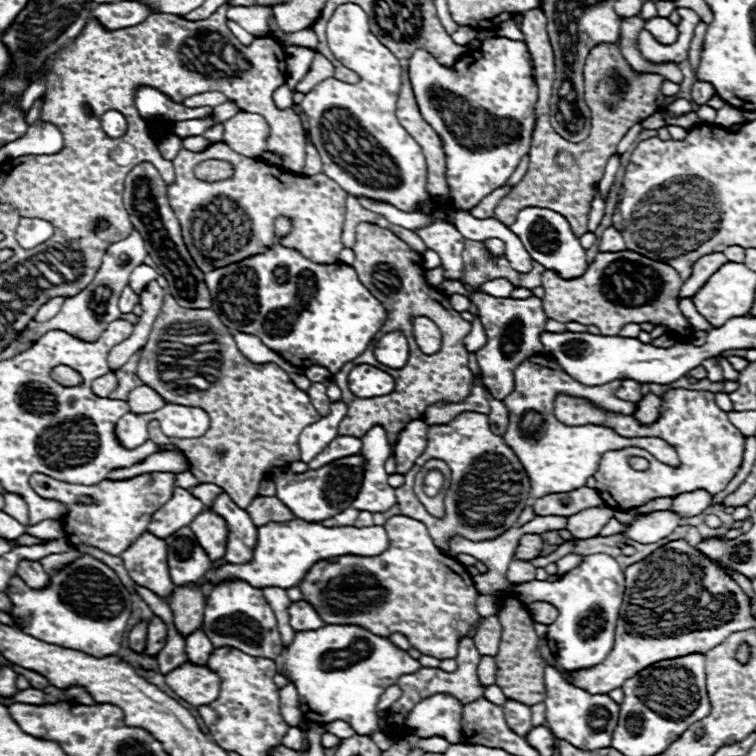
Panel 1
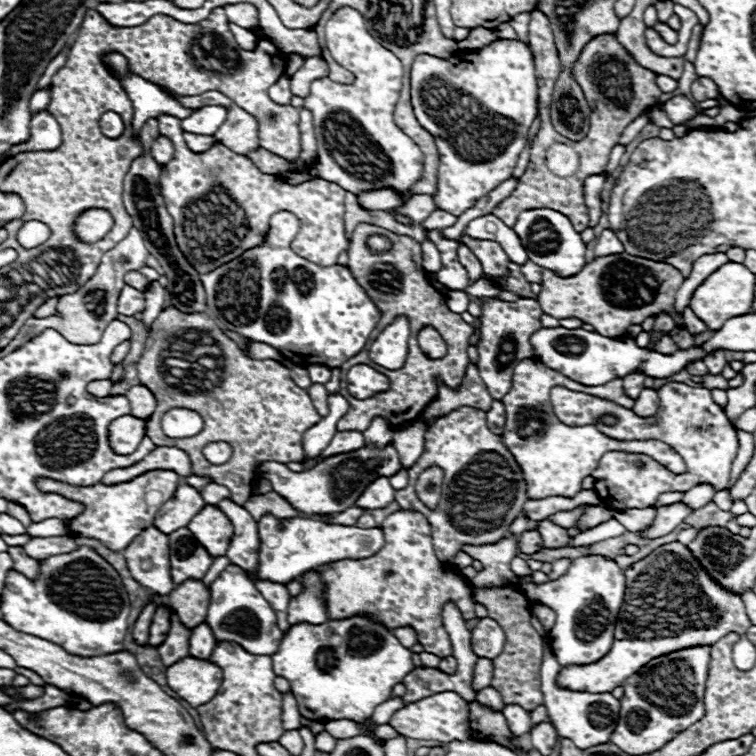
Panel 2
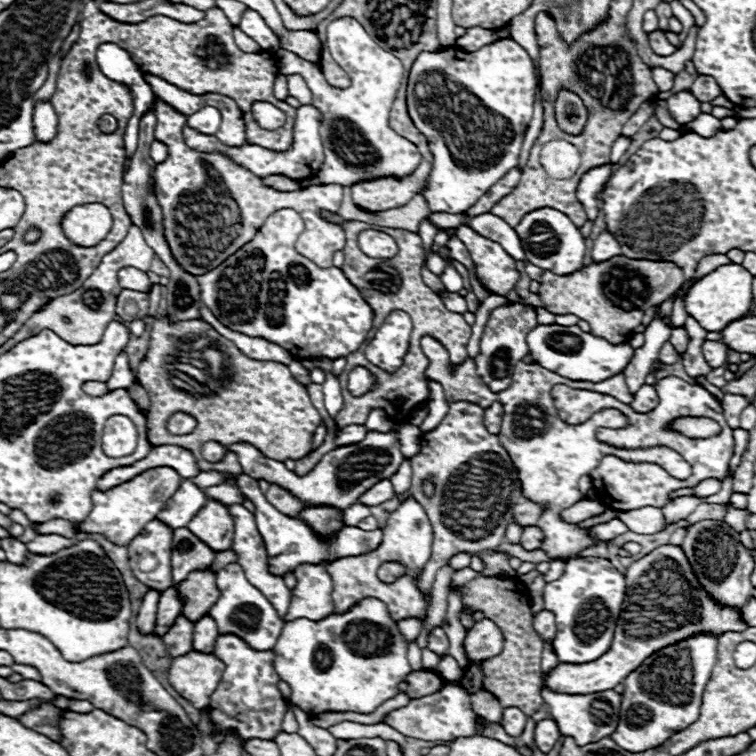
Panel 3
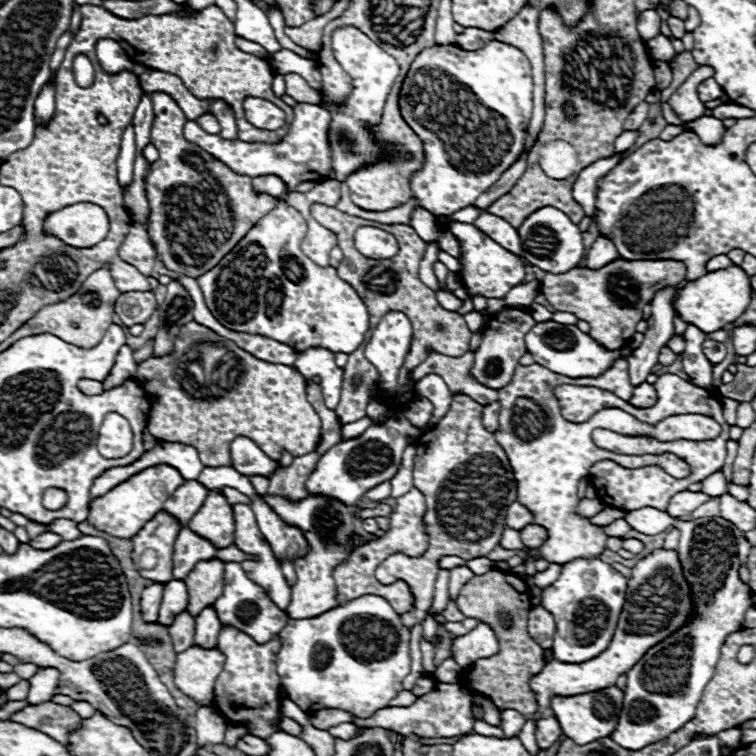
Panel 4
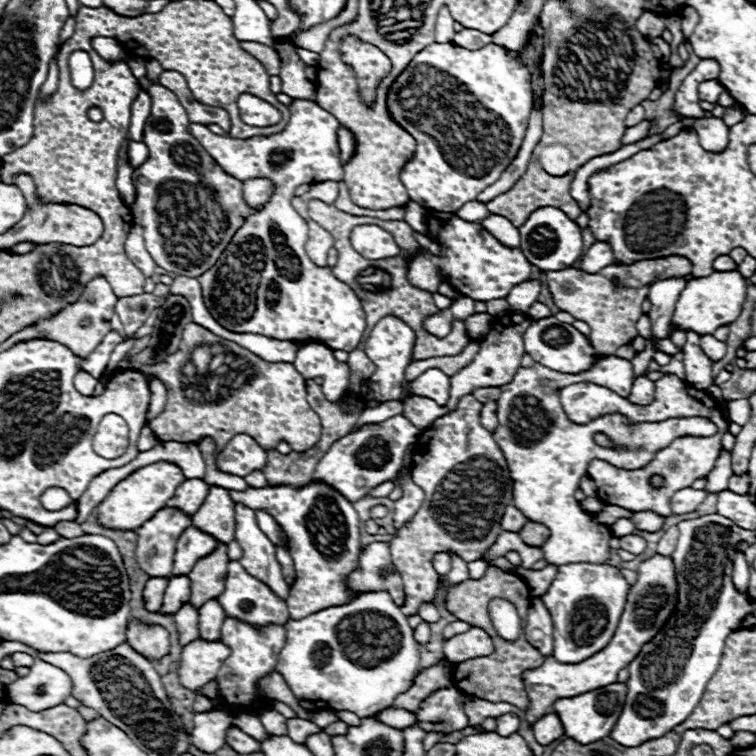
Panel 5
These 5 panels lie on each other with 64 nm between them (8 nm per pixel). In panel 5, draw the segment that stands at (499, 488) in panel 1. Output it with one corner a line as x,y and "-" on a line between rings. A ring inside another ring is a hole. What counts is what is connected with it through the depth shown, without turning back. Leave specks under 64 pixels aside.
472,394
460,398
458,408
438,418
414,444
412,480
424,490
424,502
414,520
402,526
390,544
392,564
402,574
406,594
404,616
418,612
418,604
432,602
436,594
438,574
432,568
432,556
454,550
466,562
480,558
496,542
504,508
512,502
506,458
496,446
492,432
480,424
480,410
482,402

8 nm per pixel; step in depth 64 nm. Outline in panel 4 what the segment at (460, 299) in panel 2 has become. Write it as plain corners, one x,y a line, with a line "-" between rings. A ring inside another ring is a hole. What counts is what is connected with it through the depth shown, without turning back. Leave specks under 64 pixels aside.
442,290
436,292
436,300
438,300
438,304
440,304
444,310
450,310
450,312
458,310
460,304
462,304
462,300
456,298
452,292
442,292

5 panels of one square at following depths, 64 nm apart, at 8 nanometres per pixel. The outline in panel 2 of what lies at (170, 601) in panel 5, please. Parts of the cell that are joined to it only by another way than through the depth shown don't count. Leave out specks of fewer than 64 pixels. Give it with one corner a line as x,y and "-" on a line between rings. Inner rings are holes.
160,606
152,618
152,626
150,626
150,644
160,646
168,634
170,628
170,616
174,614
174,608
170,606

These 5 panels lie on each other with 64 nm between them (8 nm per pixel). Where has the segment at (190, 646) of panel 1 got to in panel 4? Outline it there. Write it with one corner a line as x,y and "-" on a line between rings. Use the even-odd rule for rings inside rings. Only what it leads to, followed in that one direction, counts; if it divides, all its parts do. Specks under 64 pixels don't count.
206,606
198,616
196,616
196,634
194,634
194,644
204,646
204,648
214,648
218,634
220,634
220,618
214,610
214,606

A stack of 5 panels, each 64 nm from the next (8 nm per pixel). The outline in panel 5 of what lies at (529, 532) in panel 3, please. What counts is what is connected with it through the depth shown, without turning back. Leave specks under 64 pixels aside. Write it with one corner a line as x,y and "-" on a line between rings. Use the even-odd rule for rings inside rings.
526,522
518,534
528,546
542,546
546,542
546,538
550,536
548,528
544,524
538,524
538,522

